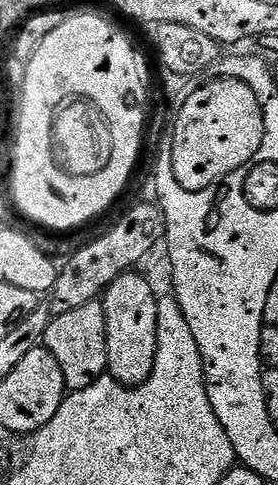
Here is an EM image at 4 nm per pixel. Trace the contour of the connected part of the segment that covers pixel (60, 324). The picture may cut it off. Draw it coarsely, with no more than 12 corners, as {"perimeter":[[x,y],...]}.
{"perimeter":[[101,300],[51,316],[44,347],[67,390],[106,373]]}

